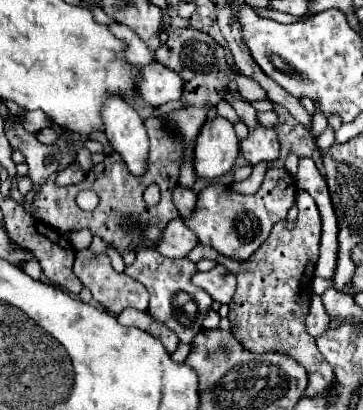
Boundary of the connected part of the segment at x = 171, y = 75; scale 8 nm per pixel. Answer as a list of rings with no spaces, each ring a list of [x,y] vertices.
[[[156,61],[142,67],[140,97],[150,105],[160,107],[168,101],[178,101],[182,97],[182,91],[184,91],[184,81],[176,71]]]

